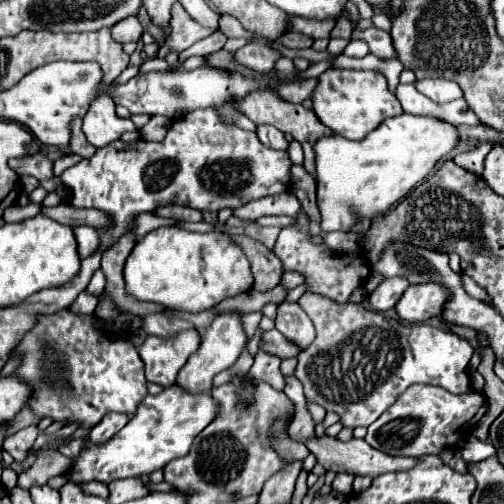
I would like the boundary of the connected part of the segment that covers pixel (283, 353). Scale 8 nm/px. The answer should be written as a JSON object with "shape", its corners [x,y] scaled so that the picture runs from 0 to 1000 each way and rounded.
{"shape":[[[538,653],[538,657],[526,657],[518,665],[518,677],[514,677],[514,692],[526,696],[526,700],[538,700],[554,712],[573,712],[573,708],[585,708],[593,696],[589,688],[581,688],[550,653]]]}

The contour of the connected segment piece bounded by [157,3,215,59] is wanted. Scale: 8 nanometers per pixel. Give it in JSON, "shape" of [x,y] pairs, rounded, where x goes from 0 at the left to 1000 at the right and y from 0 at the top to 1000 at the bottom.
{"shape":[[[347,6],[339,18],[339,73],[335,81],[319,93],[315,101],[315,117],[327,117],[327,109],[335,101],[351,101],[359,105],[363,97],[379,93],[387,81],[419,69],[427,60],[399,54],[387,38],[375,34],[375,26],[363,18],[359,6]]]}

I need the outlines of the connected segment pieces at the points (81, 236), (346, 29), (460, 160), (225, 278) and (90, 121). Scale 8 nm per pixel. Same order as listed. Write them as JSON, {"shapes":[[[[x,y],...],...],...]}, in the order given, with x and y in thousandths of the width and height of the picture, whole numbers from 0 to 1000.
{"shapes":[[[[157,446],[157,450],[145,450],[145,462],[149,462],[149,474],[153,474],[153,494],[157,494],[161,510],[181,506],[185,498],[192,498],[192,482],[196,482],[192,454]]],[[[685,36],[669,38],[665,54],[659,58],[655,65],[657,75],[683,75],[694,79],[696,62],[698,62],[698,46],[694,46]]],[[[954,284],[946,296],[938,300],[927,300],[927,304],[915,304],[899,315],[903,327],[919,331],[923,339],[931,343],[942,343],[942,347],[958,347],[958,319],[962,319],[962,308],[974,300],[974,288],[970,284]]],[[[319,450],[280,470],[248,518],[244,550],[252,585],[375,621],[407,617],[446,589],[490,581],[502,565],[486,498],[450,462],[399,466],[347,450]]],[[[216,188],[192,196],[192,204],[185,204],[185,212],[177,216],[177,228],[169,228],[165,236],[165,264],[173,280],[192,296],[224,284],[248,260],[268,260],[268,248],[260,236],[232,232],[228,208]]]]}

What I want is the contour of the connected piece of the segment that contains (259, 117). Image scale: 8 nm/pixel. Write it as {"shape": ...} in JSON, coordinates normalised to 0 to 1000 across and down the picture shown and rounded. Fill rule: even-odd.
{"shape":[[[534,173],[534,181],[506,181],[494,196],[478,196],[470,200],[474,212],[478,212],[478,224],[486,232],[494,232],[502,244],[526,244],[526,248],[542,248],[550,252],[554,260],[562,264],[573,264],[581,268],[581,276],[589,276],[601,292],[601,304],[605,304],[605,335],[613,347],[625,347],[625,300],[621,300],[621,288],[637,276],[637,272],[649,272],[657,268],[661,260],[653,252],[645,252],[629,228],[617,220],[617,216],[605,216],[601,208],[577,208],[577,204],[565,204],[562,196],[550,196],[550,173]]]}

